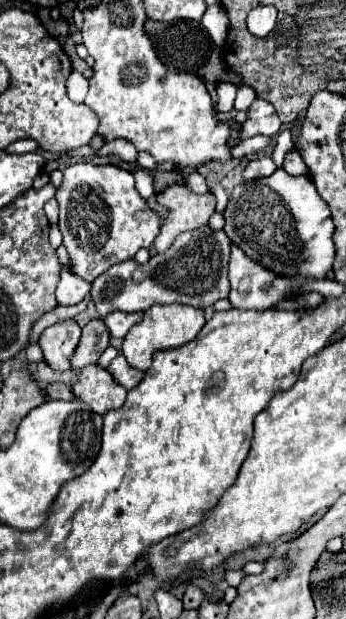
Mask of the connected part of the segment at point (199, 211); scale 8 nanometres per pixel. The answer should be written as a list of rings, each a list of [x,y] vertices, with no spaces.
[[[177,182],[157,194],[157,204],[167,208],[169,214],[161,226],[161,234],[155,240],[155,252],[167,250],[169,242],[185,230],[201,228],[215,212],[213,194],[193,194],[185,184]]]

